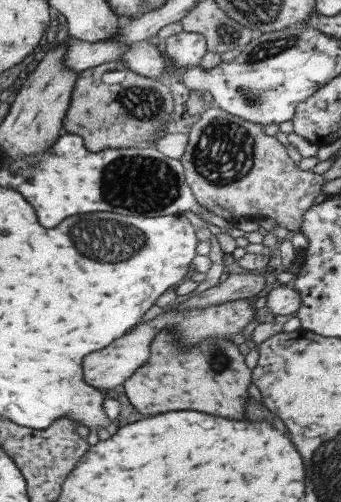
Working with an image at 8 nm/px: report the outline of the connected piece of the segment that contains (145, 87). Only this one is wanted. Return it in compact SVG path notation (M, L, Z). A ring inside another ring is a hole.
M122 60L110 61L77 75L63 127L70 134L82 136L90 152L104 148L132 148L138 142L154 142L152 138L158 138L160 126L168 120L173 124L172 110L174 101L168 82L136 74ZM109 70L116 70L116 82L112 84L104 82L104 74Z

